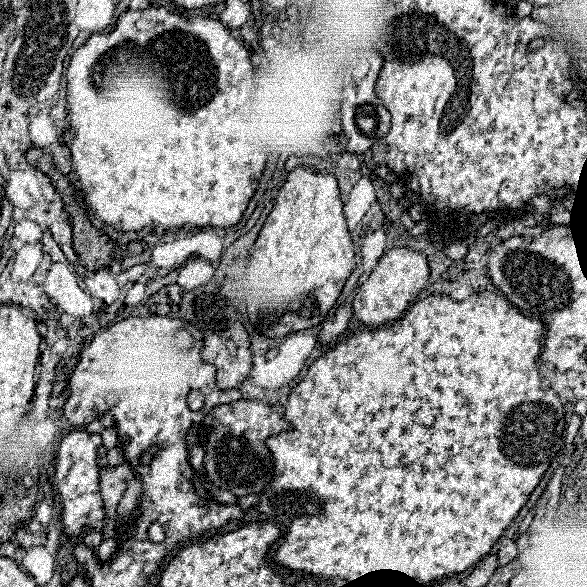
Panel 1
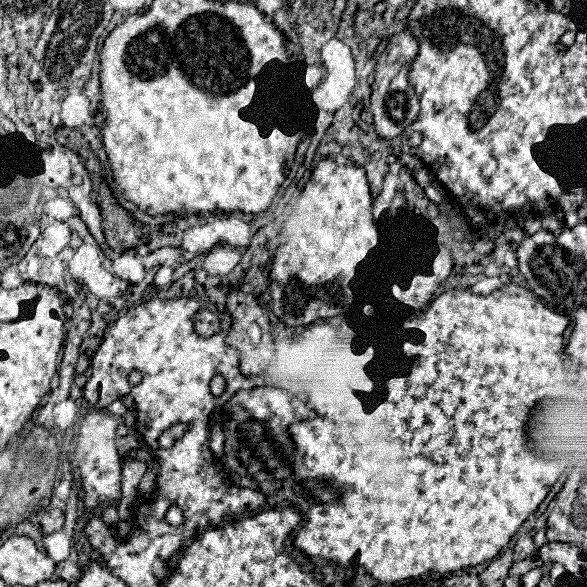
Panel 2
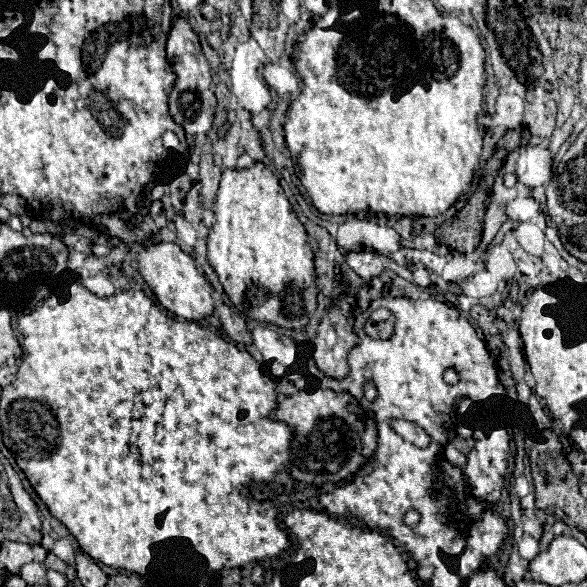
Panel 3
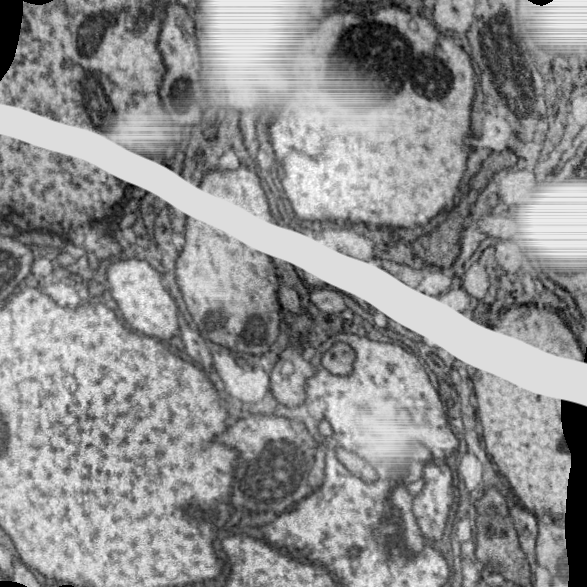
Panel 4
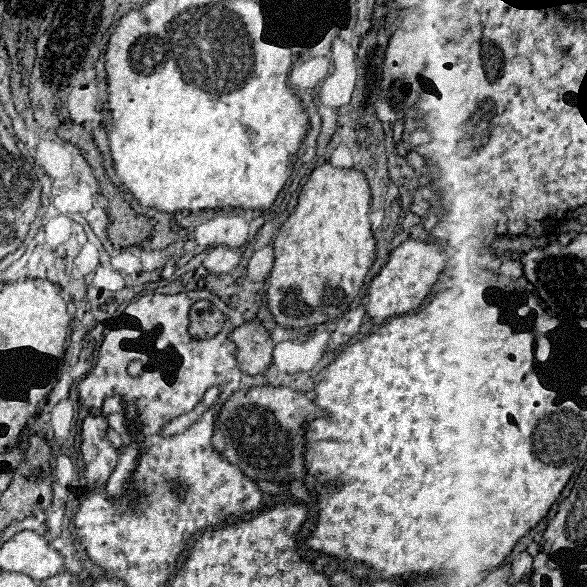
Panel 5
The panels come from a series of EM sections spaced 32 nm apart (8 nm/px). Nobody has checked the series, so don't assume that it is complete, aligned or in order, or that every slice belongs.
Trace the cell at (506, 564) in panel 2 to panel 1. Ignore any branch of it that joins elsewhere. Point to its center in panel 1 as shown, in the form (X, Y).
(475, 584)

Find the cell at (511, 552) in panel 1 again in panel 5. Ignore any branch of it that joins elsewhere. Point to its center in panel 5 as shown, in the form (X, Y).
(519, 570)

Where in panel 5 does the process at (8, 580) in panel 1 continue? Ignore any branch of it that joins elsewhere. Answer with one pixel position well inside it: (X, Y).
(27, 553)

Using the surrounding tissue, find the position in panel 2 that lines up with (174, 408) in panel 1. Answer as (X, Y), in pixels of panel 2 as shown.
(196, 391)

